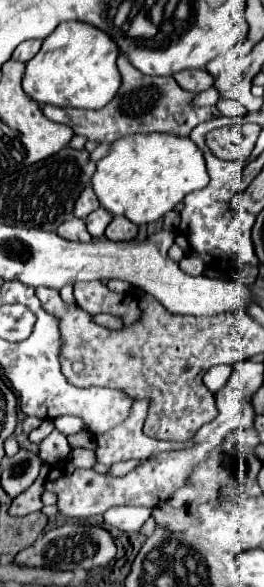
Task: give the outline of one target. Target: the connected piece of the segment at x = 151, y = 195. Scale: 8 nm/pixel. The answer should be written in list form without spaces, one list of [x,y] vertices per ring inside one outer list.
[[[163,133],[131,135],[117,139],[103,159],[97,161],[97,171],[91,179],[99,203],[111,213],[133,221],[135,225],[147,225],[161,219],[167,211],[179,205],[185,195],[195,189],[203,189],[209,183],[203,153],[197,145],[185,137],[173,137]]]

